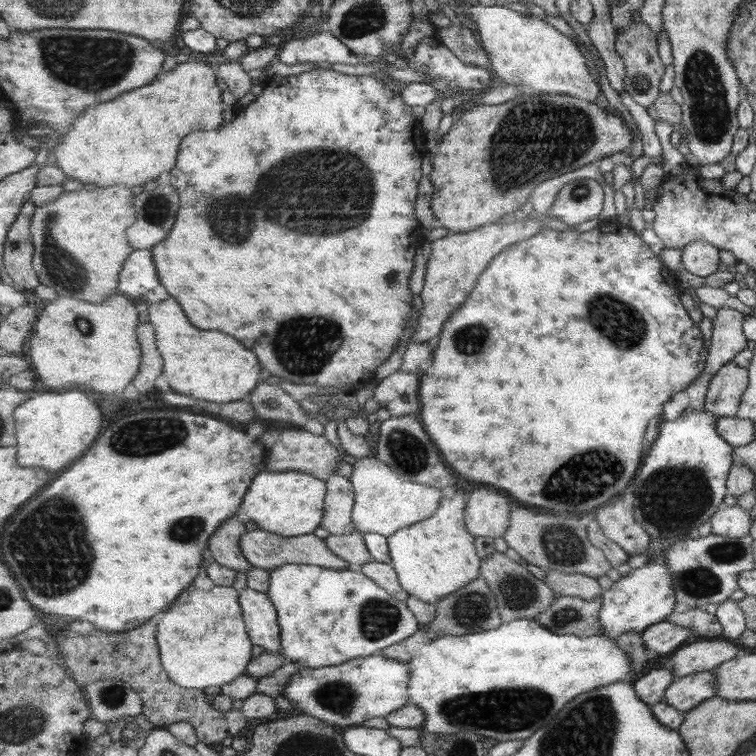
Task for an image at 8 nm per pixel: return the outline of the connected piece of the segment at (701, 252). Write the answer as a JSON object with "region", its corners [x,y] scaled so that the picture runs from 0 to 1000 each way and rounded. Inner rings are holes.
{"region":[[[918,317],[903,324],[899,331],[902,354],[919,366],[938,365],[948,357],[950,331],[938,321]]]}

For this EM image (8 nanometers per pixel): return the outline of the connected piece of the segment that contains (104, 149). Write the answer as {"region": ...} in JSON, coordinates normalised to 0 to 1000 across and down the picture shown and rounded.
{"region":[[[249,79],[234,86],[221,98],[216,98],[205,111],[184,116],[179,122],[168,122],[168,127],[157,127],[157,132],[118,142],[112,149],[85,173],[82,185],[71,200],[75,217],[86,228],[89,235],[110,243],[126,243],[144,249],[149,245],[165,245],[171,249],[192,246],[194,241],[214,241],[234,217],[239,180],[263,172],[287,172],[298,163],[298,140],[288,98],[274,83]]]}

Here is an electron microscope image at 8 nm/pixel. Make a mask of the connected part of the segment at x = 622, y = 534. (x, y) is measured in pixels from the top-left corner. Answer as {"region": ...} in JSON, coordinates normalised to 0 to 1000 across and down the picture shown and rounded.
{"region":[[[811,661],[811,667],[791,671],[784,679],[795,705],[831,737],[848,733],[858,722],[858,709],[837,690],[837,683],[832,683],[832,675],[821,667],[821,661]]]}

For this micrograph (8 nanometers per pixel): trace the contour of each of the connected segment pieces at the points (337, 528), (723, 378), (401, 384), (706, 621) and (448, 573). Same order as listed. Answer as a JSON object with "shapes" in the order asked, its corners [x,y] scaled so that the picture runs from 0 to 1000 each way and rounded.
{"shapes":[[[[442,624],[437,635],[431,636],[431,680],[426,689],[426,698],[437,708],[470,706],[472,698],[466,688],[470,671],[468,640],[464,634]]],[[[960,479],[937,503],[930,540],[948,552],[972,552],[980,521],[988,511],[988,488]]],[[[528,488],[501,503],[495,526],[515,542],[517,550],[554,549],[557,545],[557,500]]],[[[905,804],[890,807],[880,820],[888,825],[910,831],[914,841],[930,845],[946,845],[955,839],[954,827],[946,813],[935,811],[931,804]]],[[[615,651],[587,652],[585,667],[570,687],[528,701],[513,712],[517,745],[542,788],[579,798],[591,787],[618,776],[638,762],[638,739],[628,722],[630,710],[618,702]]]]}

